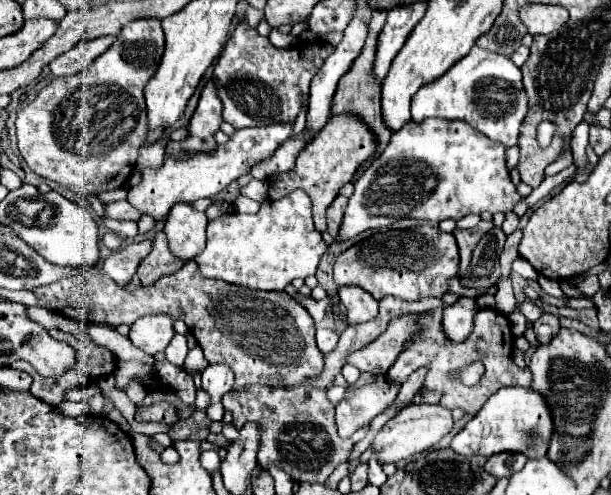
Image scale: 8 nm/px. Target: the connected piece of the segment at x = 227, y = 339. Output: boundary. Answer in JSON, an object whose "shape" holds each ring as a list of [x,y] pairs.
{"shape":[[[185,263],[177,273],[169,277],[161,277],[151,287],[139,287],[137,291],[129,293],[113,283],[113,279],[105,277],[105,273],[77,273],[73,277],[63,277],[53,285],[45,285],[33,291],[37,297],[37,307],[49,309],[53,313],[79,319],[83,323],[105,323],[109,327],[119,325],[133,325],[135,319],[145,315],[165,313],[175,319],[183,319],[189,331],[195,335],[197,343],[201,341],[201,349],[205,359],[213,363],[225,363],[235,373],[234,388],[251,384],[269,385],[269,387],[295,387],[303,385],[305,379],[315,377],[323,371],[323,355],[315,345],[315,323],[307,309],[297,303],[285,291],[255,291],[245,289],[241,285],[229,285],[219,279],[201,277],[197,263]]]}

